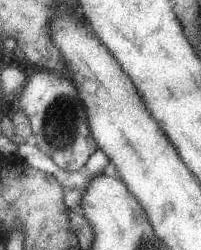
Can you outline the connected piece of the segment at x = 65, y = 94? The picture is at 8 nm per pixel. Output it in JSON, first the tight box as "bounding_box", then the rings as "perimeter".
{"bounding_box":[19,71,101,172],"perimeter":[[[40,71],[30,78],[22,93],[19,108],[28,115],[35,131],[34,142],[44,153],[56,160],[66,171],[79,172],[88,165],[90,158],[101,147],[88,123],[86,105],[72,79],[64,79],[52,71]]]}

